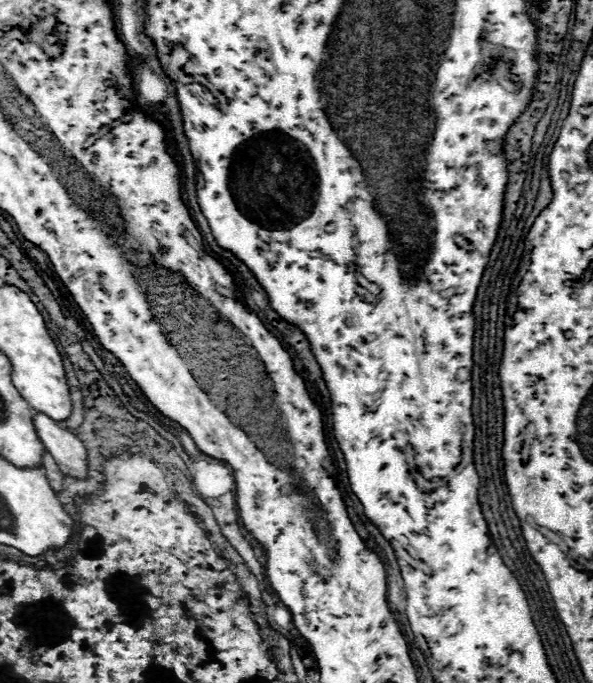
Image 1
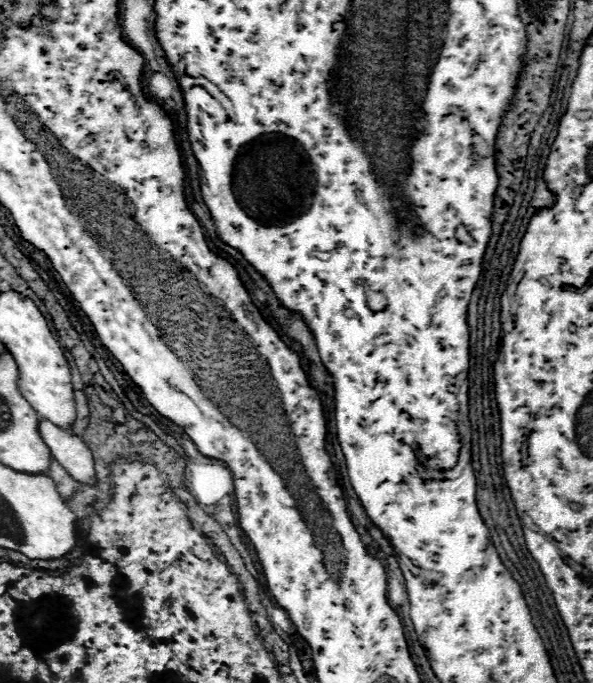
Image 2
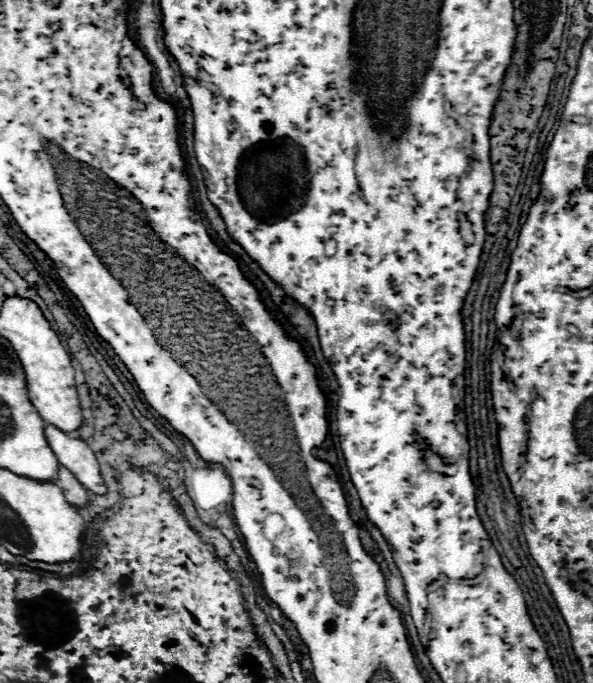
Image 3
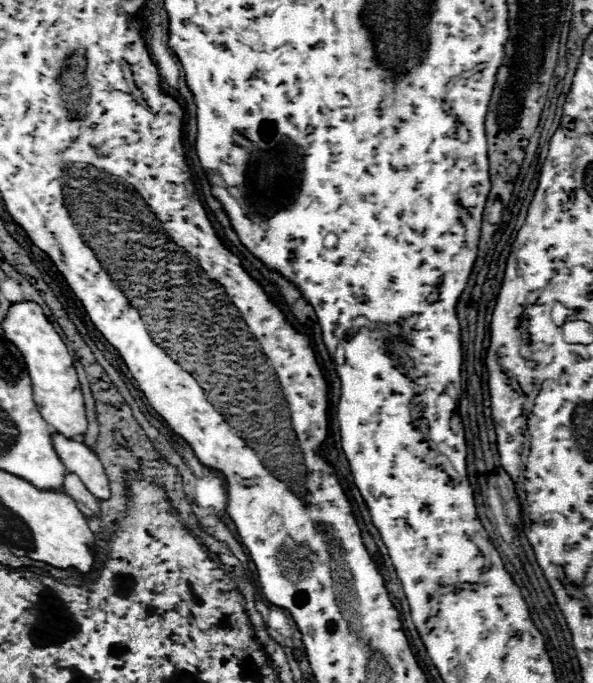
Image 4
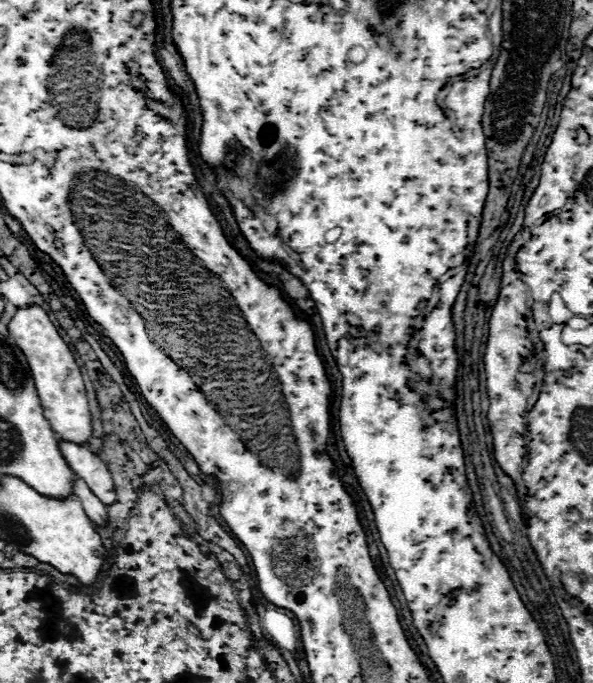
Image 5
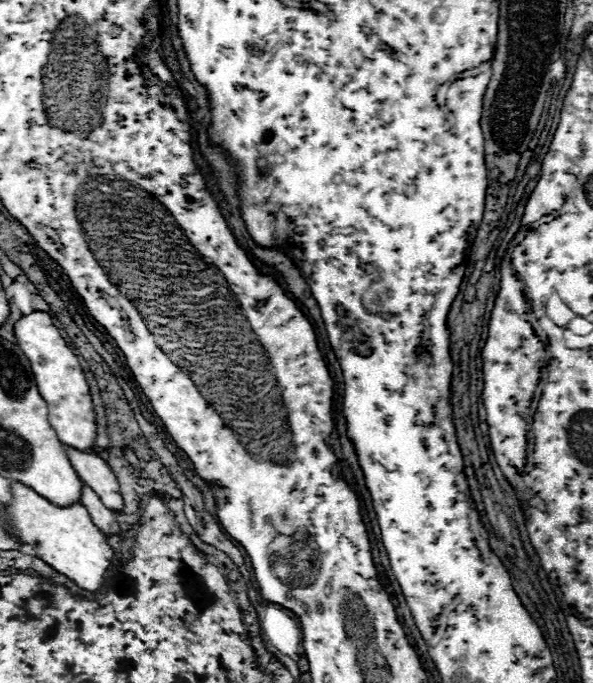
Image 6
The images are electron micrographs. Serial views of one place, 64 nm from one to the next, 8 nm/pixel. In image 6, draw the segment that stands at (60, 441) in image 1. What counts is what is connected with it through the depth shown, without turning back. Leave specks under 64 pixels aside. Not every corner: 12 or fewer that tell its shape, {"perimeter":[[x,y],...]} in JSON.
{"perimeter":[[66,446],[80,480],[104,506],[124,508],[120,484],[100,456]]}

